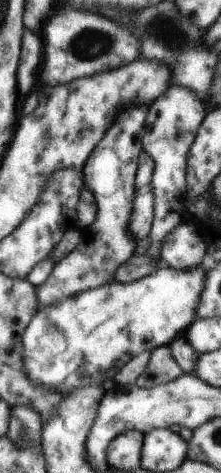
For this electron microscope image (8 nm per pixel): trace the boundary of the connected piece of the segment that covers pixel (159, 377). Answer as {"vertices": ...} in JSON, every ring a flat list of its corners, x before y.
{"vertices":[[168,345,160,346,150,354,148,365,135,383,139,388,154,388,172,382,184,374,182,366,173,358]]}

